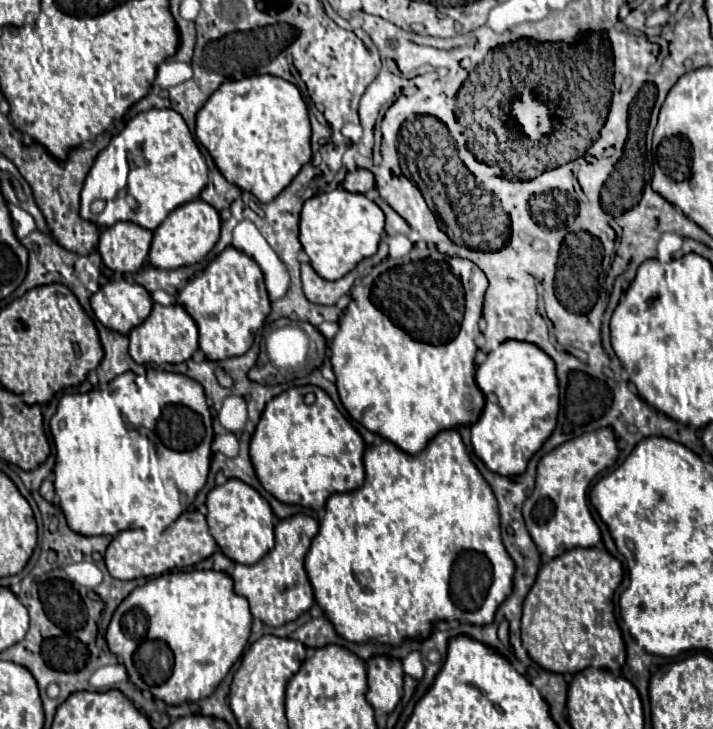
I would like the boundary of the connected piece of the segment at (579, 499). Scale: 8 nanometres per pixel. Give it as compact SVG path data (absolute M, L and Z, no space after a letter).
M602 427L574 437L546 453L536 471L536 487L524 501L522 513L526 527L540 553L554 557L570 547L594 547L600 541L600 529L588 507L588 491L602 471L618 459L618 445L612 427Z

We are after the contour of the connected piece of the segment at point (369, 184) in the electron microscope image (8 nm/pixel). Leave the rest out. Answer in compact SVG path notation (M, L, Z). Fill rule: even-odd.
M356 169L346 175L346 179L342 181L342 187L352 193L366 193L374 187L374 175L366 169Z

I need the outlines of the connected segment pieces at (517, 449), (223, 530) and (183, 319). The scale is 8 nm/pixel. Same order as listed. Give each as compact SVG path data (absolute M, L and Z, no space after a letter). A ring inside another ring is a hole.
M504 341L476 369L476 383L484 393L484 409L470 427L474 453L498 475L520 475L528 459L540 449L556 427L560 391L554 375L554 361L536 345Z
M228 479L224 485L216 485L206 499L208 527L222 553L236 563L254 565L274 547L274 513L268 501L254 491L254 487L240 479Z
M154 303L152 313L144 323L134 327L130 331L129 353L136 363L182 363L192 357L192 353L198 349L198 327L192 315L186 311L184 305L172 303L170 307L162 307Z

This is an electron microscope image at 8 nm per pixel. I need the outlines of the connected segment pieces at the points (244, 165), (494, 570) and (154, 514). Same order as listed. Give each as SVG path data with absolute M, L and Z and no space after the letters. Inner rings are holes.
M252 75L222 83L196 115L196 137L208 149L226 181L250 191L262 203L270 203L312 157L308 107L296 85L276 75Z
M456 429L440 431L426 445L426 449L420 451L418 455L404 453L392 441L384 439L380 445L372 445L372 447L366 449L364 467L366 467L366 479L364 479L362 487L358 487L354 491L348 491L348 493L334 493L326 501L326 513L324 513L324 519L320 521L320 531L312 539L310 551L306 555L306 571L308 571L308 577L310 577L312 589L314 589L314 597L320 603L320 607L324 609L324 613L330 617L330 621L334 623L336 631L344 639L356 641L356 643L378 641L378 643L394 643L394 645L398 645L406 637L414 637L414 639L428 637L432 623L438 621L438 619L444 619L444 621L446 619L456 619L456 621L466 621L466 623L474 623L474 625L492 623L498 605L512 591L514 561L506 553L506 549L502 545L502 539L500 539L498 501L494 499L494 493L492 493L490 485L486 485L480 471L472 463L470 455L466 451L466 445L462 443L460 433Z
M146 367L144 375L134 375L132 371L126 371L118 377L114 377L104 389L94 389L88 393L70 393L64 395L58 403L58 411L52 417L50 423L54 445L56 445L56 467L54 467L54 487L60 501L60 507L70 523L70 529L78 531L80 535L116 535L124 529L152 529L152 531L164 531L170 523L174 523L180 513L194 501L196 493L204 487L208 479L210 469L210 457L212 449L210 443L214 439L212 433L212 413L206 403L204 387L186 375L164 371L158 367Z

